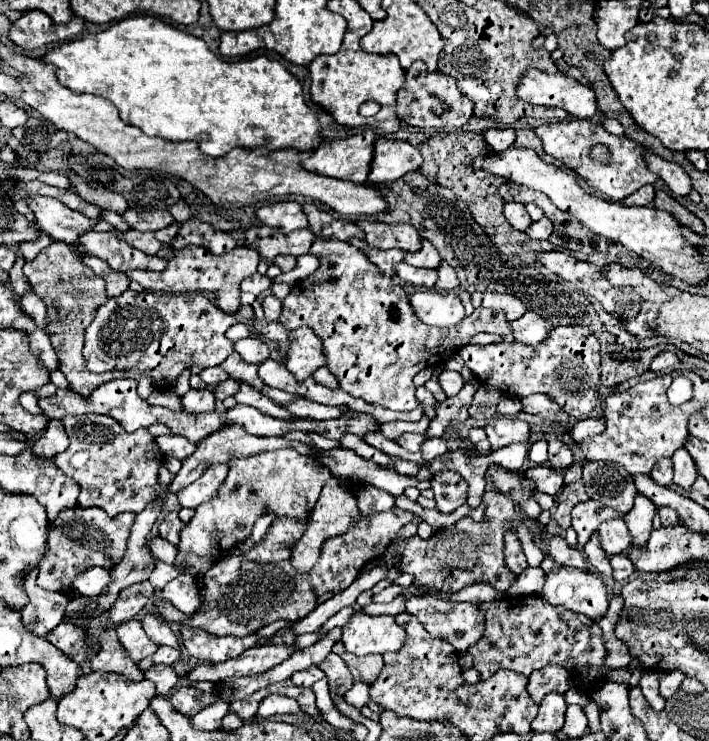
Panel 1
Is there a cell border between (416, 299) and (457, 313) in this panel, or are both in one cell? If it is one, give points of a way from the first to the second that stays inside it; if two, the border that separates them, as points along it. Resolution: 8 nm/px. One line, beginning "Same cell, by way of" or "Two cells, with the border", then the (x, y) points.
Same cell, by way of (423, 300), (450, 318)

